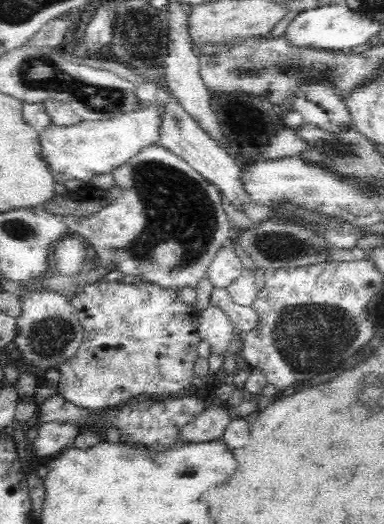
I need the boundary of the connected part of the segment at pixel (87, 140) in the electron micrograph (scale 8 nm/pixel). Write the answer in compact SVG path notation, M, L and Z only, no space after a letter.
M163 100L152 104L139 105L137 109L120 112L113 117L97 121L85 121L69 127L47 127L41 131L43 158L49 162L55 182L65 183L72 179L89 183L92 177L112 171L145 147L161 142L165 104Z

